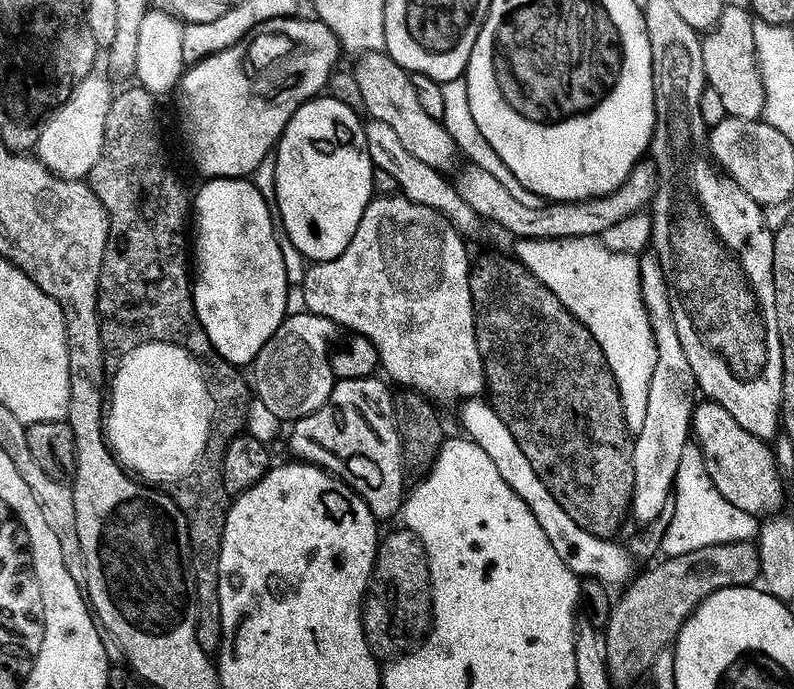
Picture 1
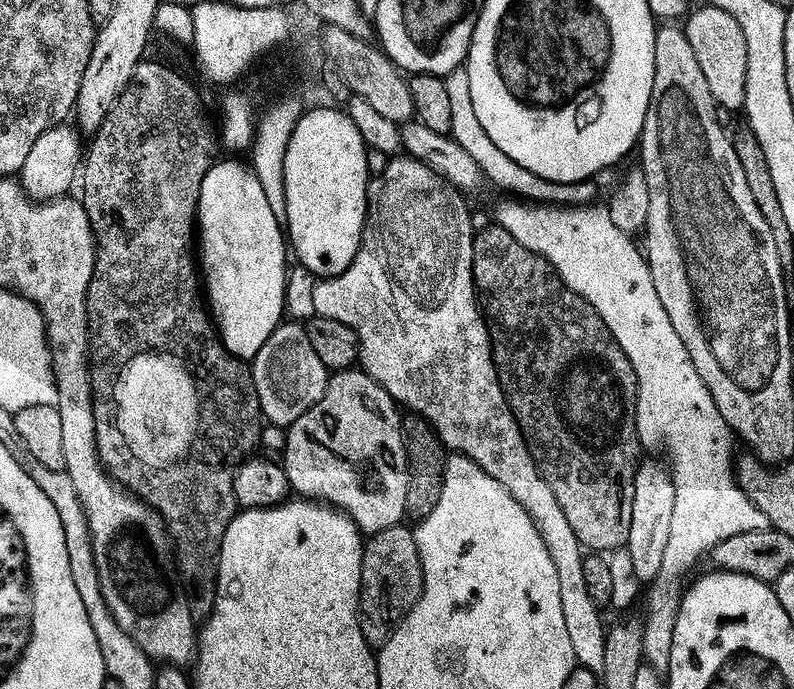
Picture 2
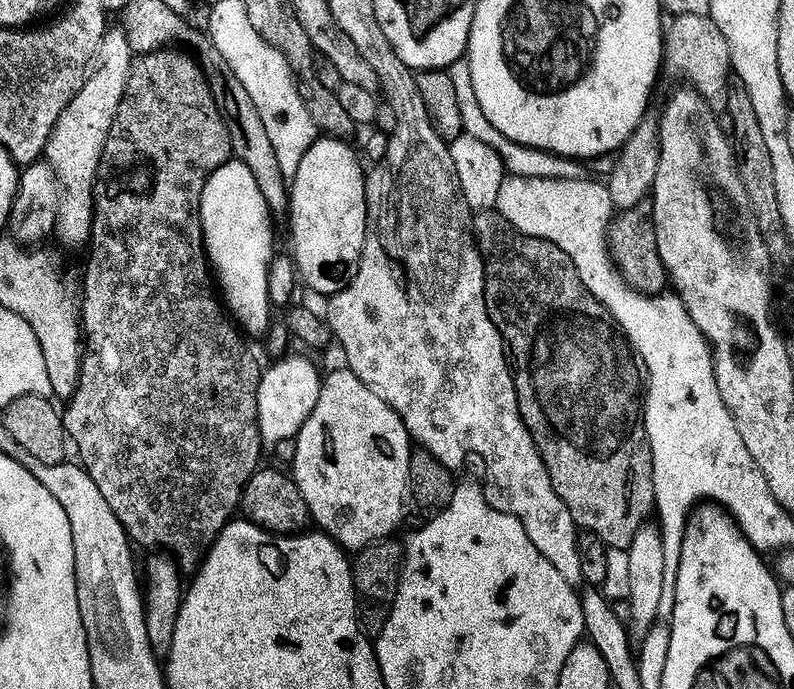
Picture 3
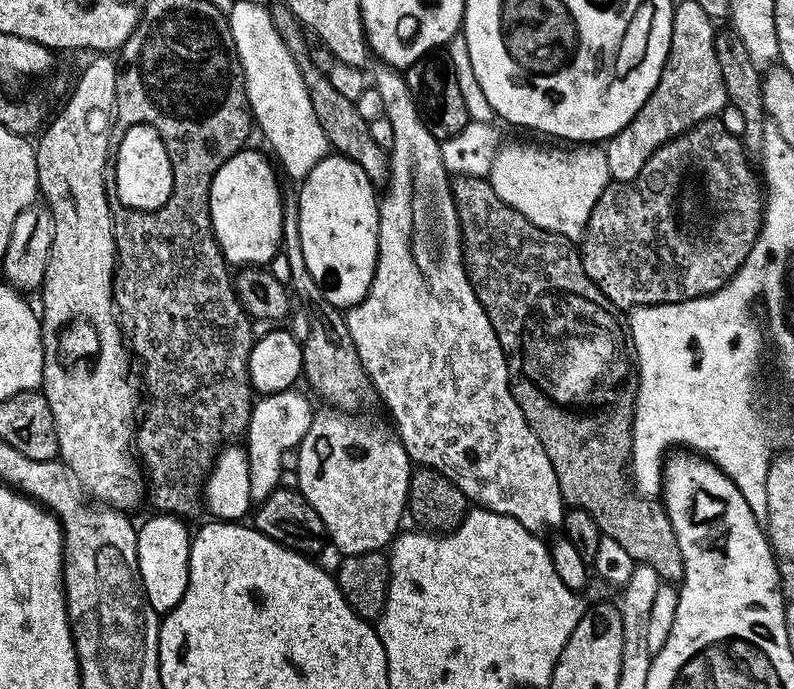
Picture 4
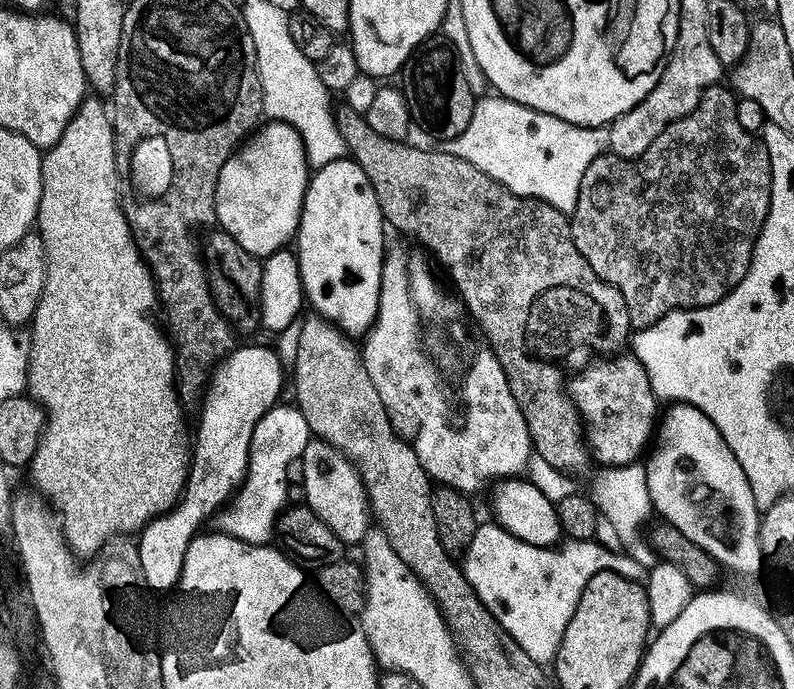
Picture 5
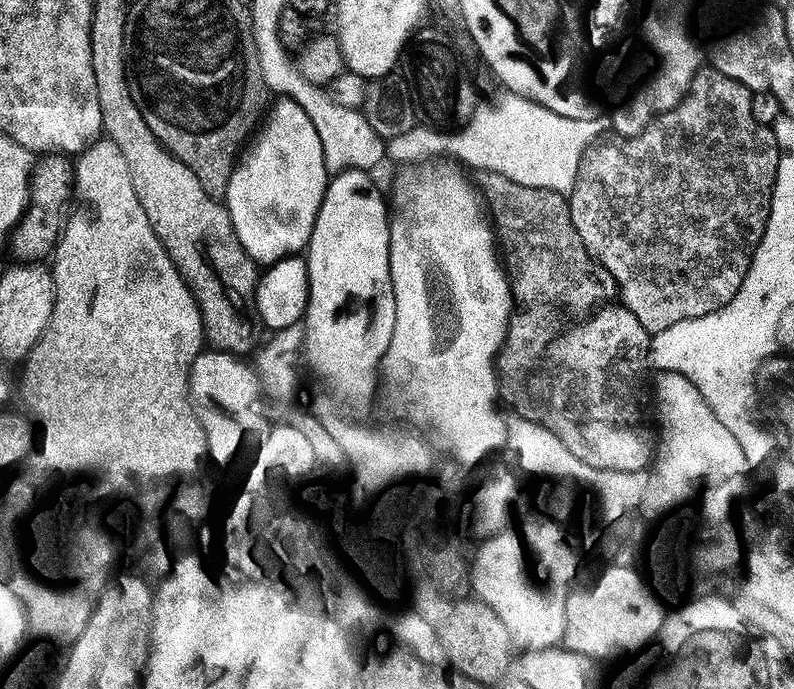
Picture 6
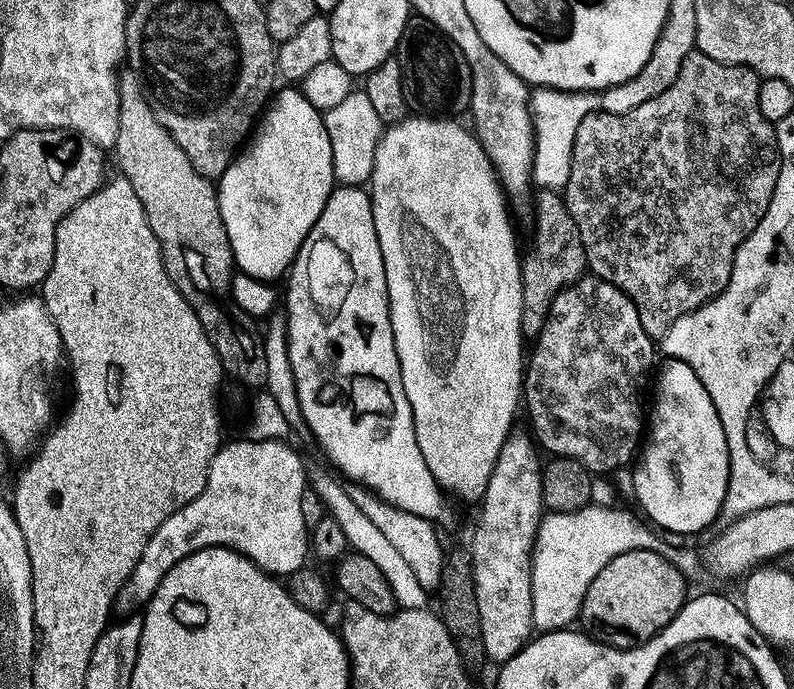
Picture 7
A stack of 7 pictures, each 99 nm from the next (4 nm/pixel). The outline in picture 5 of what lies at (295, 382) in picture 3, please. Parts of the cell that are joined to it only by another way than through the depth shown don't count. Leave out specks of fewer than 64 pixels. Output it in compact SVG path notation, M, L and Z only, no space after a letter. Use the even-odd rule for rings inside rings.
M291 403L283 404L269 409L254 428L244 481L214 516L214 522L220 527L217 529L223 535L233 536L247 544L268 544L273 539L276 520L289 503L286 466L304 455L310 439L308 423L306 418L302 418L300 409Z

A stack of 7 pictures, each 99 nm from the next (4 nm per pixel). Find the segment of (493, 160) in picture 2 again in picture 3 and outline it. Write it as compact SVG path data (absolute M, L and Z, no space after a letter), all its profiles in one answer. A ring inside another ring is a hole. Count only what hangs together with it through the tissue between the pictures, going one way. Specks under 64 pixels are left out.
M461 58L449 64L446 71L450 74L450 78L454 78L454 94L458 97L458 110L462 114L462 126L464 132L473 135L482 142L486 142L487 146L493 147L504 161L505 169L514 176L541 176L542 178L562 178L563 180L578 180L585 175L584 168L579 159L571 156L561 156L559 160L554 159L552 152L544 152L540 148L528 148L525 144L515 144L514 141L508 140L498 130L494 130L494 126L490 126L490 118L486 118L486 114L482 114L482 106L478 106L478 97L474 95L474 81L470 79L470 66L467 59Z

